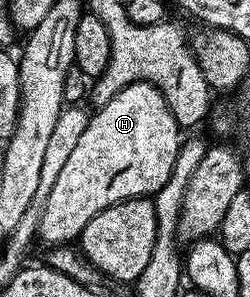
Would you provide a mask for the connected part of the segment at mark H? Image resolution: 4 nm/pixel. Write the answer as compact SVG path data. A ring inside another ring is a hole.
M140 80L136 84L126 86L126 90L114 94L110 102L99 105L95 111L89 115L82 138L75 144L70 158L59 171L49 202L44 209L37 237L40 242L46 242L45 245L62 246L75 241L86 222L94 218L94 214L114 206L119 200L132 200L136 196L155 197L170 178L174 168L175 158L182 143L182 129L174 118L166 98L153 84Z

